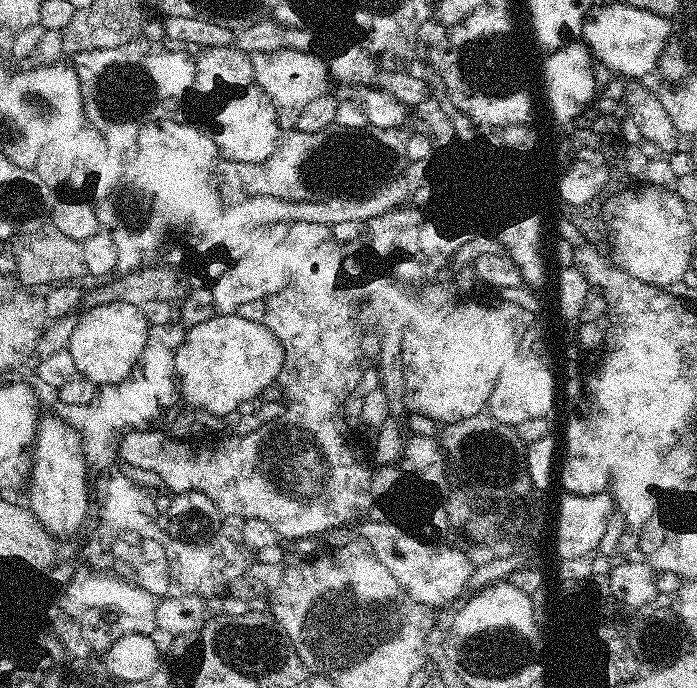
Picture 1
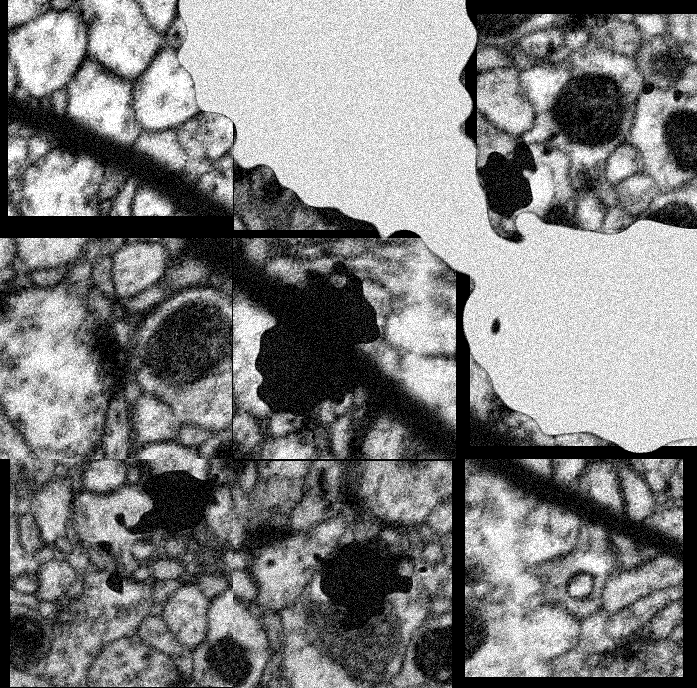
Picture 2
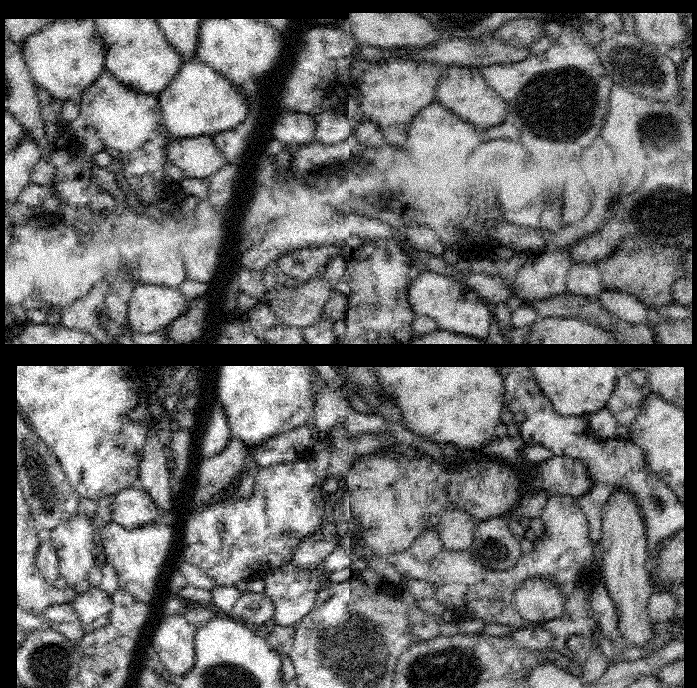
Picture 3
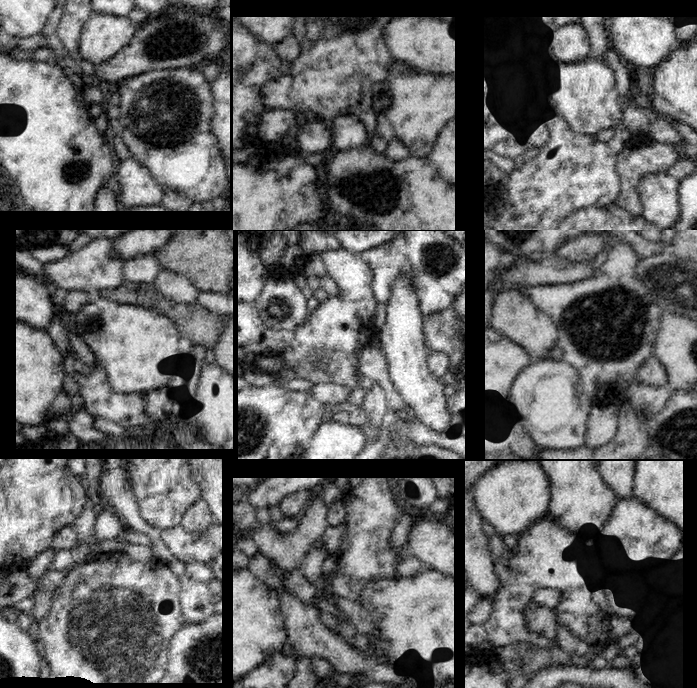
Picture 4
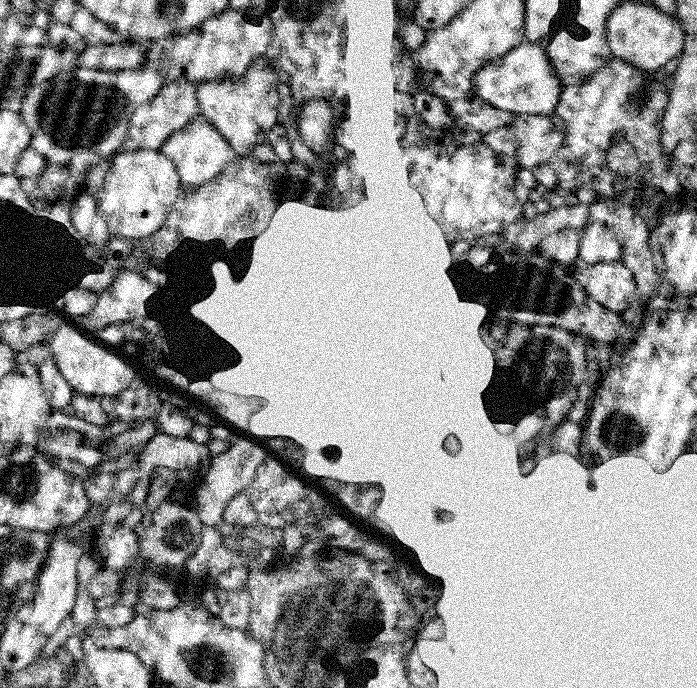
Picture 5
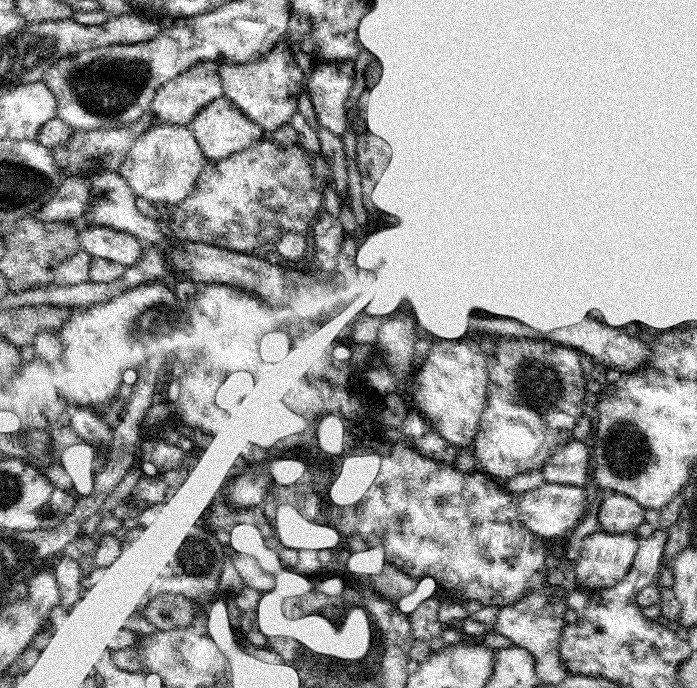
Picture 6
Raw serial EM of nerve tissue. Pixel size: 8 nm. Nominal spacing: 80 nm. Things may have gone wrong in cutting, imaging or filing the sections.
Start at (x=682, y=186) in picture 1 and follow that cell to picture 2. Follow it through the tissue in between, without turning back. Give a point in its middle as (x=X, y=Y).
(x=13, y=153)

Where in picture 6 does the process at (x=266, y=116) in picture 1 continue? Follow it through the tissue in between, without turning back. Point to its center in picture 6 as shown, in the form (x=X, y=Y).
(x=220, y=128)

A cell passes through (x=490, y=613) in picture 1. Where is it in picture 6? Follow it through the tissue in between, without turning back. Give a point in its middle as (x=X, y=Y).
(x=446, y=687)

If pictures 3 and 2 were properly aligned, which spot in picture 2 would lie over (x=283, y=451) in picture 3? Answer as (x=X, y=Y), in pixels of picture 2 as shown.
(x=288, y=423)

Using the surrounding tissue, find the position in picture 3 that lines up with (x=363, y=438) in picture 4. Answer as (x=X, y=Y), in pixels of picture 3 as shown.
(x=582, y=685)

